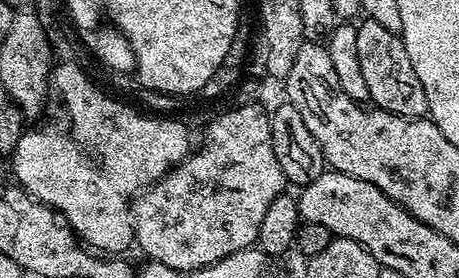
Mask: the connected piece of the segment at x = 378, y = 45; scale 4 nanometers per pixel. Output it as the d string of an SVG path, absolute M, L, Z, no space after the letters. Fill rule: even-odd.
M368 19L362 22L357 25L355 39L359 50L359 71L363 71L363 79L367 82L369 101L376 108L400 117L425 117L429 112L427 95L423 83L419 83L419 75L415 75L415 67L411 67L411 55L407 55L401 34L387 31L387 27Z

